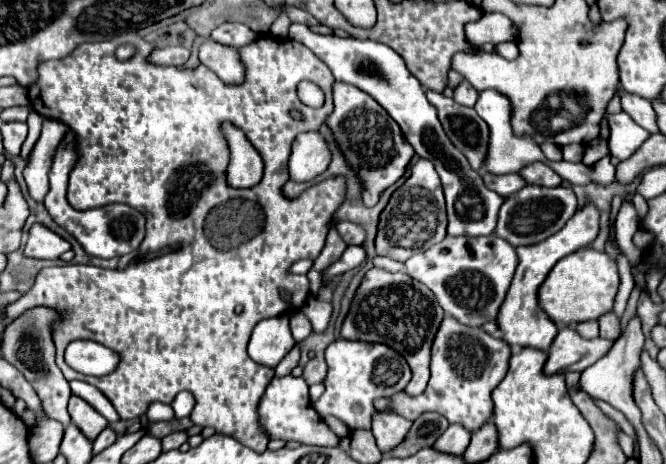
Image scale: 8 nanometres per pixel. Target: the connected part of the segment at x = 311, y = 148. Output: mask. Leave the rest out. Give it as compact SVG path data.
M302 132L292 142L292 156L288 162L290 178L308 182L328 168L330 158L330 148L320 132Z

